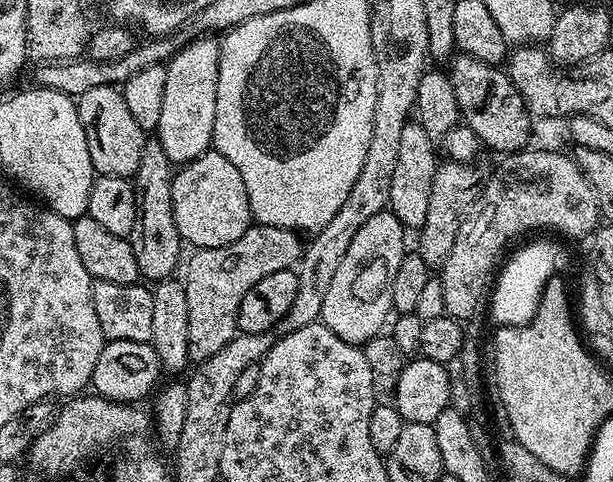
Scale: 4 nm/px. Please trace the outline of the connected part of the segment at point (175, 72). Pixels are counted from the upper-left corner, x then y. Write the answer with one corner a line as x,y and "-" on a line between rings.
212,36
196,37
200,38
185,41
166,63
166,96
162,96
162,117
154,131
166,156
174,164
193,162
213,149
220,42

